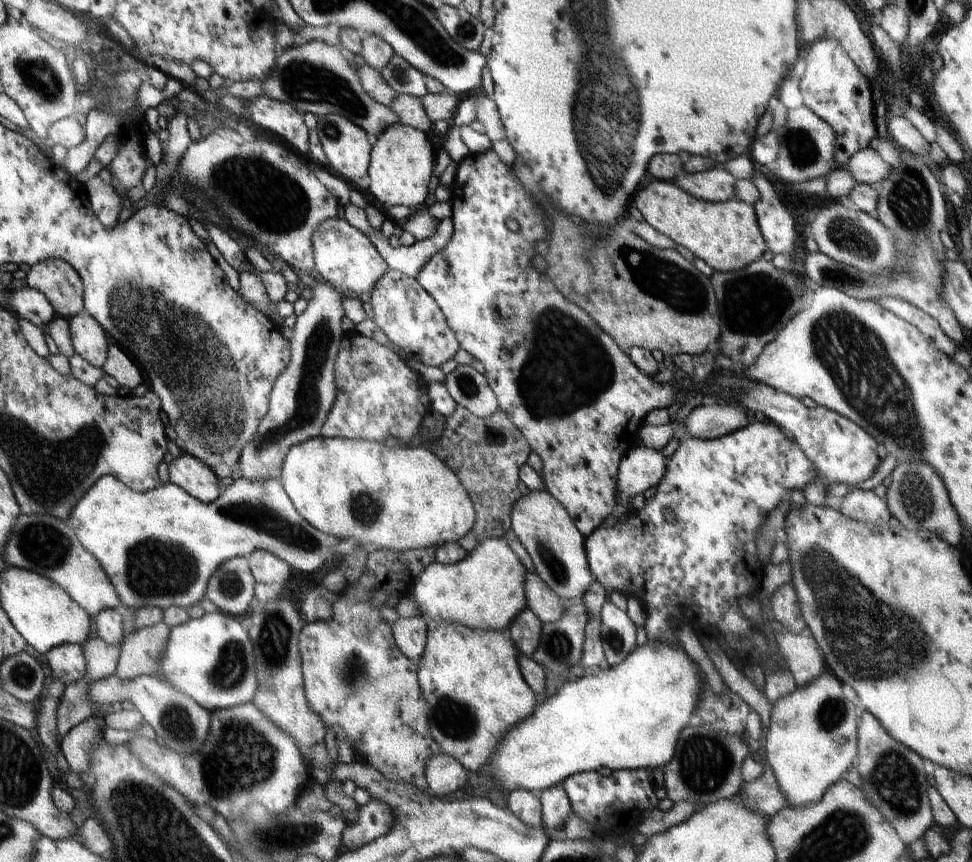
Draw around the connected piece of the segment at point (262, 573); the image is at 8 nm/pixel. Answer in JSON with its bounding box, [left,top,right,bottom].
[245,550,292,588]

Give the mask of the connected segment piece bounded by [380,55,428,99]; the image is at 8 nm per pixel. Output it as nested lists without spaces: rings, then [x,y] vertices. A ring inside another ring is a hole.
[[[395,55],[380,71],[387,84],[398,94],[416,96],[422,99],[428,94],[426,78],[404,58]]]

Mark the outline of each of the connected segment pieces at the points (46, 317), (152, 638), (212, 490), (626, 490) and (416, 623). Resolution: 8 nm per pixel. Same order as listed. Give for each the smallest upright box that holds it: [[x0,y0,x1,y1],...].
[[6,286,57,329],[115,621,171,680],[168,452,222,504],[616,446,668,498],[391,617,427,666]]

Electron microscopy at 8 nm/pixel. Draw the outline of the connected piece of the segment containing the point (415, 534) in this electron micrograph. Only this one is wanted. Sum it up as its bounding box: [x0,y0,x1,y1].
[281,437,476,553]

